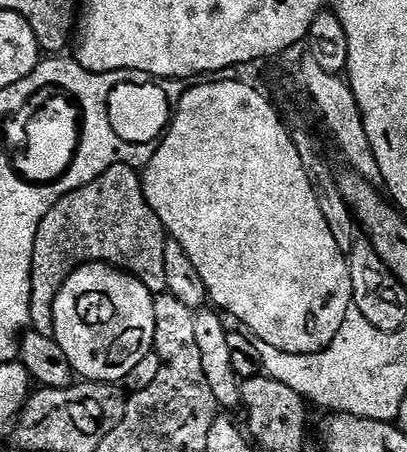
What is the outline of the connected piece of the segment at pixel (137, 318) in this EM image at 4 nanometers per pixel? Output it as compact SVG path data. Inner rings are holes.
M85 263L67 278L57 293L53 305L53 338L59 342L61 349L65 349L65 357L69 357L71 370L76 376L92 383L118 384L129 369L154 348L154 304L155 296L135 275L106 263Z

